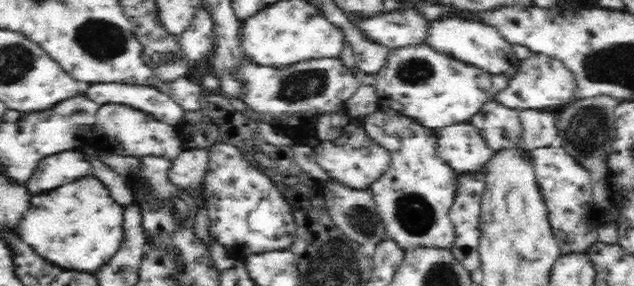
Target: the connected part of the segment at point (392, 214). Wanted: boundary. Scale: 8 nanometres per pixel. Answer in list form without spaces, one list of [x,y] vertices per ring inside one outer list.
[[[389,108],[380,109],[363,117],[358,121],[364,127],[367,135],[371,135],[377,144],[391,152],[390,168],[369,185],[377,211],[383,220],[386,236],[394,241],[402,251],[409,251],[415,247],[443,248],[453,247],[456,239],[456,231],[448,216],[451,204],[456,192],[456,171],[441,159],[436,152],[435,137],[429,133],[431,129],[421,129],[421,125],[414,123],[409,117],[405,117]]]

